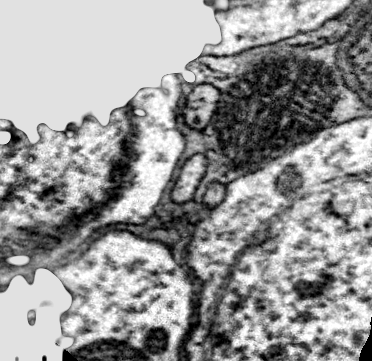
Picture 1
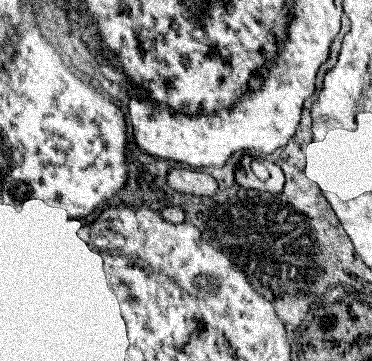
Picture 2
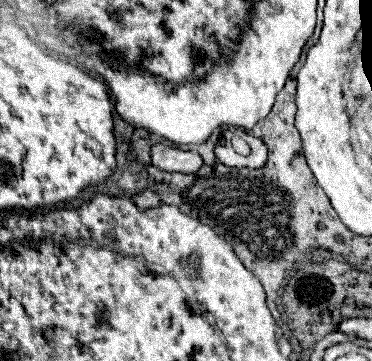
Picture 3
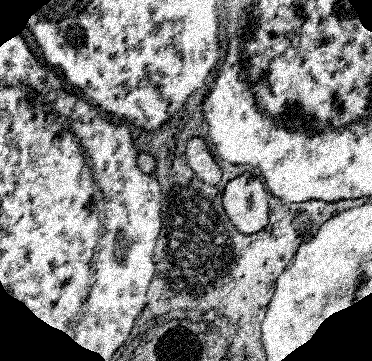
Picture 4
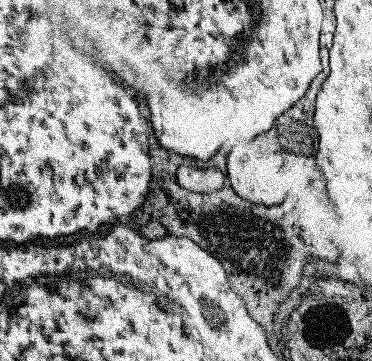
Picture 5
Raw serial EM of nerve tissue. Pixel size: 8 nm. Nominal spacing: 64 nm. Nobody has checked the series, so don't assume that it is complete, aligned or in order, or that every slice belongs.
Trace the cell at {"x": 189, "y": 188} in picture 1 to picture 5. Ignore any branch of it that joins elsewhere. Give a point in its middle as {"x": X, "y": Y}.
{"x": 190, "y": 177}

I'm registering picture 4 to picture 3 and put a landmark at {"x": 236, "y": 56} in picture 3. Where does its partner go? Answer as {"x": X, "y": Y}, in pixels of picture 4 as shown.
{"x": 314, "y": 145}

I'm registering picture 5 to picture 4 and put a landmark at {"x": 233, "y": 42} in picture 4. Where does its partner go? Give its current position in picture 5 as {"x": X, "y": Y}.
{"x": 129, "y": 84}

